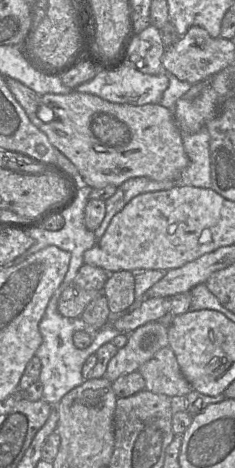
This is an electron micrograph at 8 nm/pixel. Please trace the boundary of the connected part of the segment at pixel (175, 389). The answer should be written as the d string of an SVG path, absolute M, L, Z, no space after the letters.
M169 346L157 351L138 371L145 380L145 389L152 393L174 397L187 396L193 390Z

